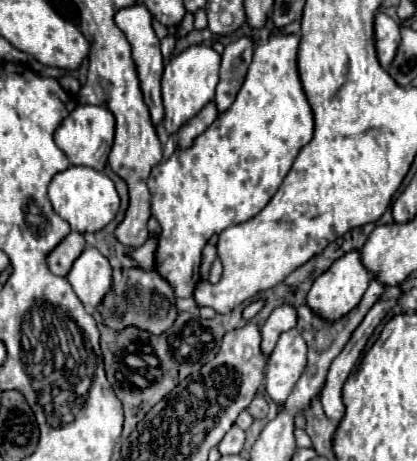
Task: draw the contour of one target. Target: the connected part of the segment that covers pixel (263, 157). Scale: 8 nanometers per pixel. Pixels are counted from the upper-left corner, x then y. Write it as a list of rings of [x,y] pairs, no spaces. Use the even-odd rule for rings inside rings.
[[[271,35],[267,41],[259,43],[233,105],[221,113],[205,133],[193,139],[191,147],[177,147],[167,161],[155,165],[147,179],[151,193],[151,213],[161,225],[155,253],[155,271],[171,285],[179,299],[193,297],[193,291],[201,281],[201,253],[211,235],[221,233],[229,225],[245,223],[261,213],[293,167],[299,149],[313,137],[315,121],[297,73],[297,47],[299,35]]]

